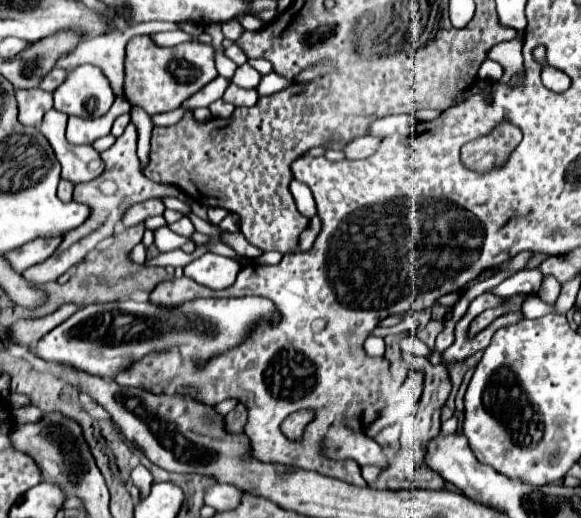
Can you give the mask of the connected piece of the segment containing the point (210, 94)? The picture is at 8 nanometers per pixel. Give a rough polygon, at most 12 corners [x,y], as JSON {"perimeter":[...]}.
{"perimeter":[[217,76],[183,106],[209,106],[223,96],[229,80]]}

